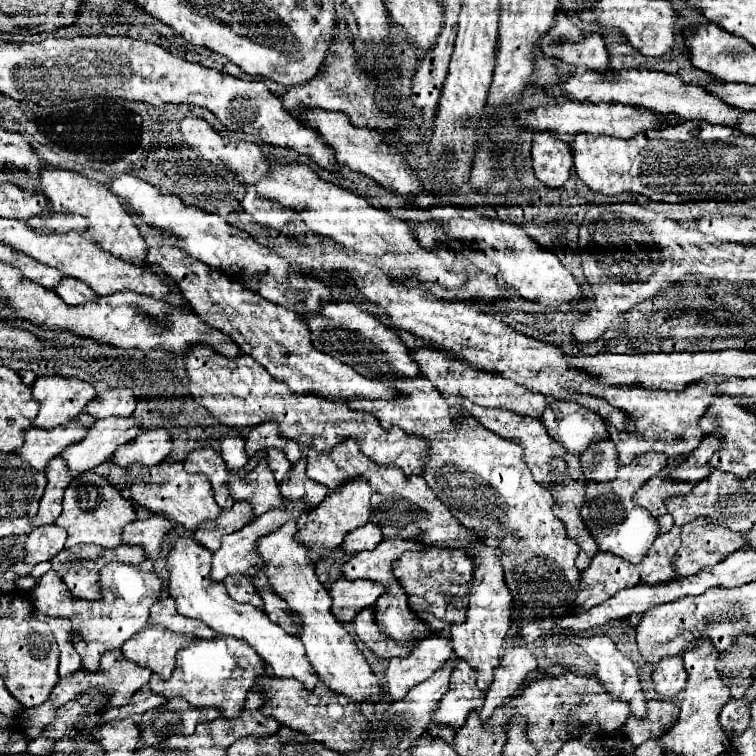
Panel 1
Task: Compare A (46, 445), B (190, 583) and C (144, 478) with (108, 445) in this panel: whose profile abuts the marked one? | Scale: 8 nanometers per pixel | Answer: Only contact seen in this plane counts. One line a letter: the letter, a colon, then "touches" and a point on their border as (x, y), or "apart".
A: touches (74, 443)
B: apart
C: apart

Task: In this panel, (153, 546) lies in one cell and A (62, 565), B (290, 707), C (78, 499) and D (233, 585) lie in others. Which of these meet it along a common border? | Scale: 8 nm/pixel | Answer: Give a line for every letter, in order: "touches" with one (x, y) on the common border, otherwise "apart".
A: touches (141, 546)
B: apart
C: touches (125, 527)
D: apart

